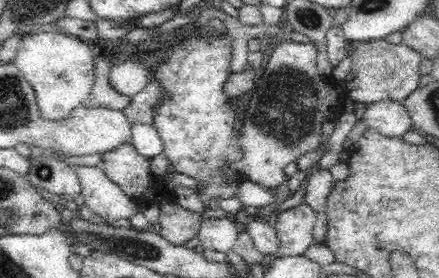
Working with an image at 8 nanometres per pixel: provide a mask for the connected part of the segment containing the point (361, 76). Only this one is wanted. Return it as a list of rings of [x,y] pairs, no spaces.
[[[385,39],[359,42],[355,45],[352,55],[352,73],[354,79],[347,84],[346,97],[356,103],[373,105],[379,102],[392,101],[404,103],[418,89],[422,56],[404,43],[392,45]]]

